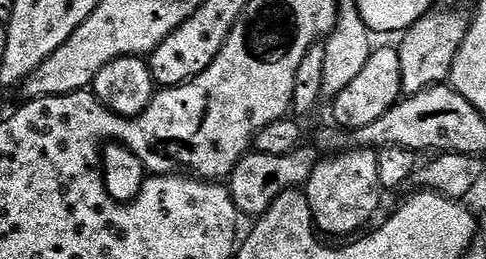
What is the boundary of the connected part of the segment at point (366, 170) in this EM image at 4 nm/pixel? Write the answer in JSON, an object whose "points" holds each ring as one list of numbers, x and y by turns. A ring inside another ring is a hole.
{"points":[[355,147,317,160,302,192,310,203,312,224,321,234,344,237,347,233,359,234,365,228,363,225,380,209,382,190,378,179,379,166,377,150]]}

